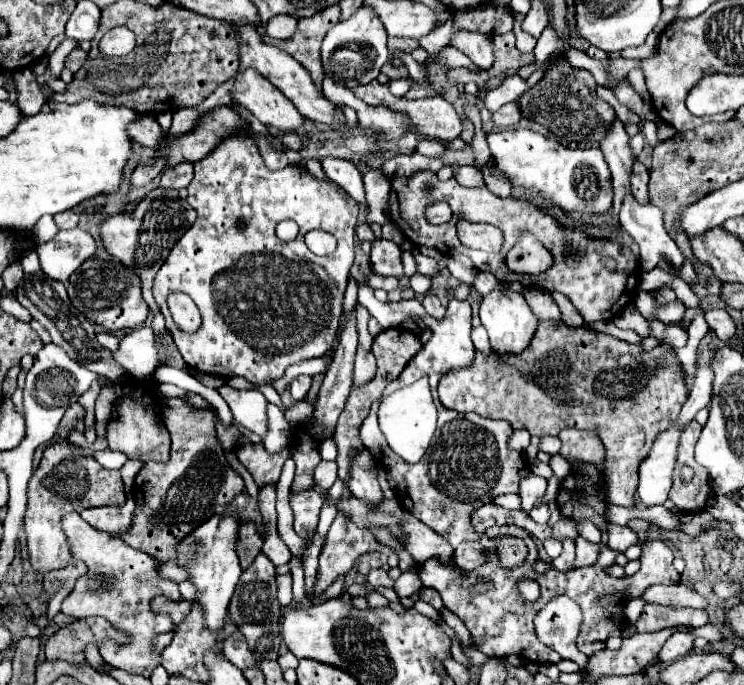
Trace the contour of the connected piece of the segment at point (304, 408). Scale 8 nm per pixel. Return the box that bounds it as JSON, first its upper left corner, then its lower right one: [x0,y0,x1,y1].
[285,401,313,423]

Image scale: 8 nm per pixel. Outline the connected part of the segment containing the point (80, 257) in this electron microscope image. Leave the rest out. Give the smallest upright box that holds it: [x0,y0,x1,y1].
[37,229,95,283]

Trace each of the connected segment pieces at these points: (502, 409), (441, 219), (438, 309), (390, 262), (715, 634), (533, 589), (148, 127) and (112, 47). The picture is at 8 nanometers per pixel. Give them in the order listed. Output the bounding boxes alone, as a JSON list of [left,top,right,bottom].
[[439,321,687,507],[425,202,452,224],[421,293,445,317],[371,239,403,277],[691,623,723,643],[519,577,539,603],[129,115,165,149],[99,27,135,57]]

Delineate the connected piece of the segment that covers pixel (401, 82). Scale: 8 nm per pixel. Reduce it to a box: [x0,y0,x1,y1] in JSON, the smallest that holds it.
[389,79,411,97]

